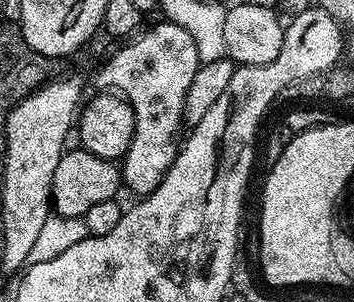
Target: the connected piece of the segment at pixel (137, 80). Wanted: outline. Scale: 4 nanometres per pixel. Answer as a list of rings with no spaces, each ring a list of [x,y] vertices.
[[[166,19],[160,22],[120,44],[123,46],[104,63],[99,73],[98,88],[118,93],[133,107],[135,130],[129,151],[121,159],[121,185],[124,190],[136,193],[134,196],[139,199],[150,195],[161,179],[165,179],[169,167],[173,167],[185,129],[185,97],[201,64],[197,45],[188,31]]]

